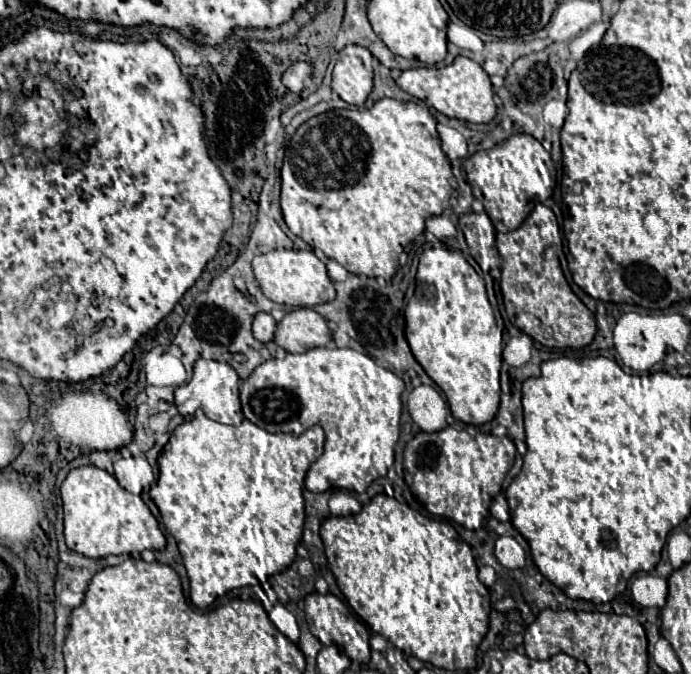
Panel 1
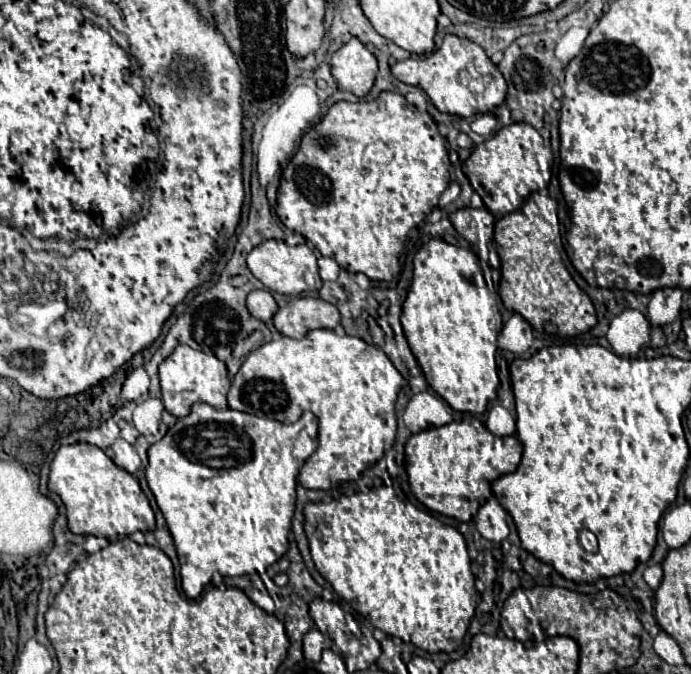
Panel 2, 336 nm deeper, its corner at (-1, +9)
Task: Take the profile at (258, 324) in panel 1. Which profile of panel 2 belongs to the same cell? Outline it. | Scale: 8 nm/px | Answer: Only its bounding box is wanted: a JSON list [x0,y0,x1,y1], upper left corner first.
[246,290,278,322]

